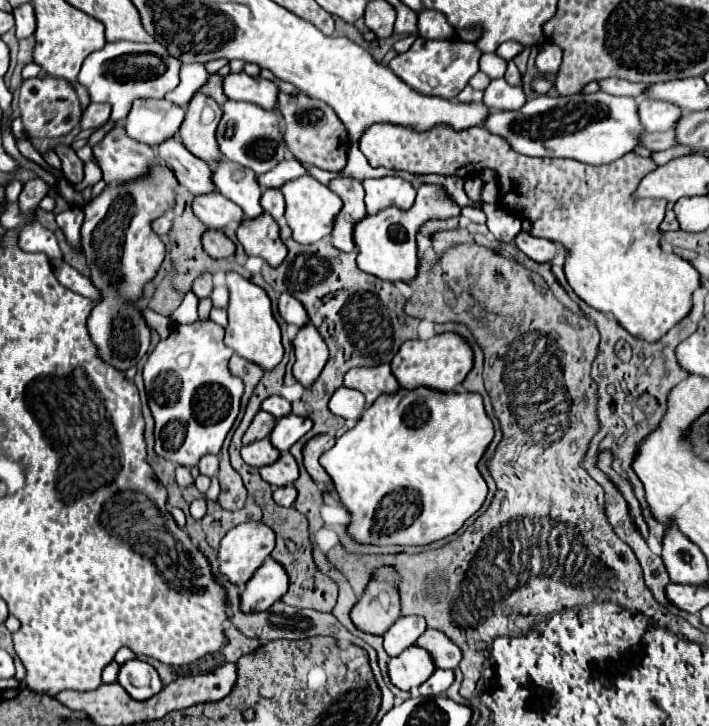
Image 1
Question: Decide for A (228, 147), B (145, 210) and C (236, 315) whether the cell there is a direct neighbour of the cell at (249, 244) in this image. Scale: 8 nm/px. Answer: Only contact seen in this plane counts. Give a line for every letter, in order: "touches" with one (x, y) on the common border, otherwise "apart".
A: apart
B: apart
C: apart

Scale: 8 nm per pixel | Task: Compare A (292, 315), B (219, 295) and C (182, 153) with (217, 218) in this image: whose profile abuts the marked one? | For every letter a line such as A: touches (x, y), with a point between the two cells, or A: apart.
A: apart
B: apart
C: touches (205, 193)

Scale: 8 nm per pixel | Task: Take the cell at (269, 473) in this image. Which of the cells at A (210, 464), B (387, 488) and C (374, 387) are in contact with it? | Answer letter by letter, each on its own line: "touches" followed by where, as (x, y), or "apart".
A: apart
B: apart
C: apart

